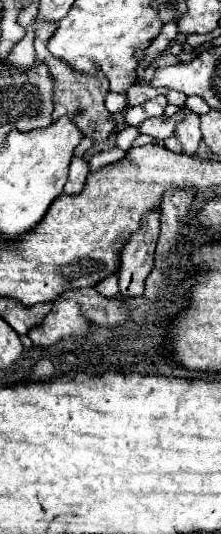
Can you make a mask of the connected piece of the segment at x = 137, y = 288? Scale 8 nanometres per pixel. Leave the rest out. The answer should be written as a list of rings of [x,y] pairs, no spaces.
[[[150,211],[142,227],[130,235],[126,247],[122,249],[122,267],[120,267],[120,293],[122,295],[142,295],[144,281],[154,267],[154,249],[160,233],[160,211]]]

